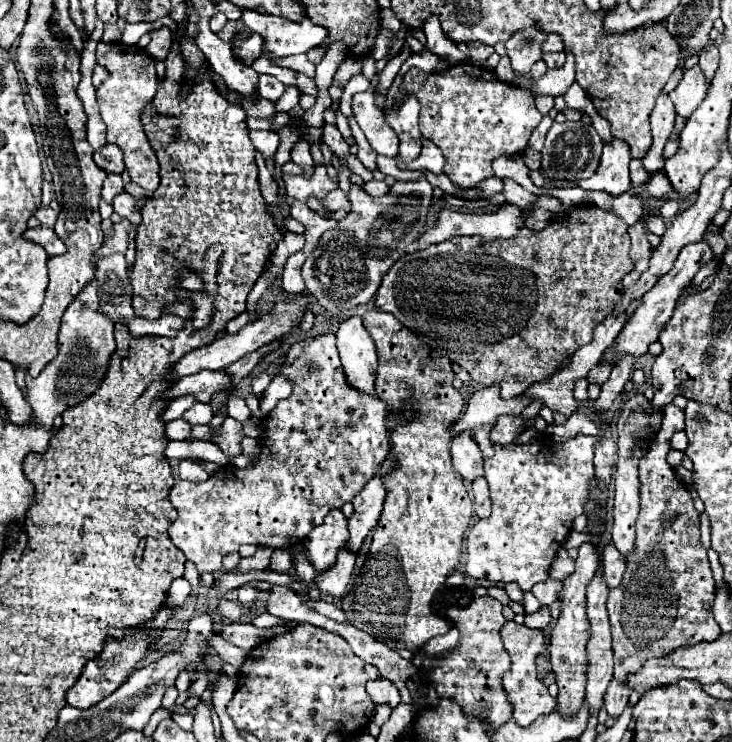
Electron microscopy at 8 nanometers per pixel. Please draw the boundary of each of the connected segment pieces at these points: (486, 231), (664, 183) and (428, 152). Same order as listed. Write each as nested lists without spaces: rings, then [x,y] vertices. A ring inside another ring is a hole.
[[[505,205],[495,213],[483,215],[443,209],[437,217],[437,223],[427,227],[427,231],[419,235],[415,249],[427,249],[429,245],[451,239],[455,235],[479,235],[485,241],[509,239],[517,235],[517,229],[521,225],[521,209],[517,205]]]
[[[655,173],[655,175],[649,179],[647,191],[649,191],[651,197],[665,197],[665,195],[671,191],[671,183],[669,183],[667,175],[665,175],[665,173]]]
[[[423,137],[423,149],[421,149],[421,157],[411,161],[411,163],[405,163],[405,161],[399,161],[399,157],[395,157],[397,161],[397,167],[403,169],[403,171],[419,171],[419,169],[427,169],[435,175],[441,175],[443,173],[443,167],[445,167],[445,157],[443,153],[437,149],[437,145],[429,139]]]

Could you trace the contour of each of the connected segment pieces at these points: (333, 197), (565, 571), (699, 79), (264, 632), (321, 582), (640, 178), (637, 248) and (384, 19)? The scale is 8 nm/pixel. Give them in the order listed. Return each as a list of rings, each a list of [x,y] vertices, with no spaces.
[[[335,189],[327,197],[323,197],[321,207],[329,217],[335,217],[335,219],[343,219],[351,211],[349,199],[343,195],[341,189]]]
[[[561,546],[557,555],[551,565],[549,575],[552,579],[558,577],[560,580],[564,580],[575,570],[575,560],[572,559],[567,550]]]
[[[695,65],[695,67],[691,67],[691,69],[685,71],[683,79],[669,93],[669,97],[671,97],[673,105],[675,105],[677,115],[689,117],[699,107],[699,101],[703,101],[705,93],[707,93],[705,77],[703,77],[699,65]]]
[[[229,623],[229,625],[223,625],[221,635],[225,641],[241,647],[243,651],[251,651],[277,633],[273,633],[273,629],[257,629],[251,623],[247,623],[247,625],[245,623]]]
[[[341,549],[337,555],[337,563],[327,569],[327,573],[315,575],[315,585],[321,593],[331,594],[341,598],[345,595],[345,589],[349,585],[349,577],[355,565],[355,555],[347,549]]]
[[[631,161],[631,183],[633,185],[643,185],[647,181],[647,171],[643,169],[641,161]]]
[[[635,223],[629,227],[629,235],[631,235],[631,249],[629,249],[629,257],[635,265],[633,271],[643,273],[647,271],[649,259],[651,259],[651,251],[649,251],[649,241],[647,241],[647,227],[643,223]]]
[[[390,8],[381,10],[380,22],[382,27],[392,31],[393,33],[399,31],[402,25]]]

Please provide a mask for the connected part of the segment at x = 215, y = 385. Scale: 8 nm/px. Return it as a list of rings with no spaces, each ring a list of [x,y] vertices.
[[[203,371],[203,373],[195,373],[195,375],[187,375],[181,377],[167,393],[167,399],[177,399],[185,393],[193,393],[197,401],[207,403],[211,399],[213,393],[227,389],[227,385],[231,383],[229,375],[225,371]]]

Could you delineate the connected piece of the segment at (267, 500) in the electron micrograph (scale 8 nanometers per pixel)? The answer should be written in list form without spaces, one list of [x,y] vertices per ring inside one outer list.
[[[333,333],[293,343],[287,351],[285,363],[279,365],[279,373],[289,379],[293,393],[289,399],[279,401],[261,421],[261,453],[253,457],[245,469],[233,465],[227,469],[221,467],[203,483],[179,479],[169,493],[169,499],[179,513],[177,521],[169,527],[169,537],[185,557],[197,565],[199,573],[219,571],[221,559],[227,553],[239,551],[239,547],[247,543],[257,547],[289,549],[291,545],[305,541],[313,527],[323,525],[329,509],[343,507],[343,503],[351,501],[389,455],[389,435],[385,427],[389,409],[379,397],[359,393],[359,389],[347,385]]]

